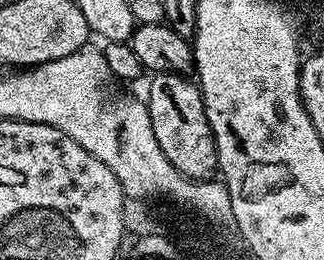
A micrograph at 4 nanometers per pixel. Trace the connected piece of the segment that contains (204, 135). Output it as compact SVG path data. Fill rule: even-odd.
M179 71L157 73L150 79L145 104L153 123L153 135L157 135L161 151L165 151L165 159L193 181L214 178L219 168L219 156L198 84Z

